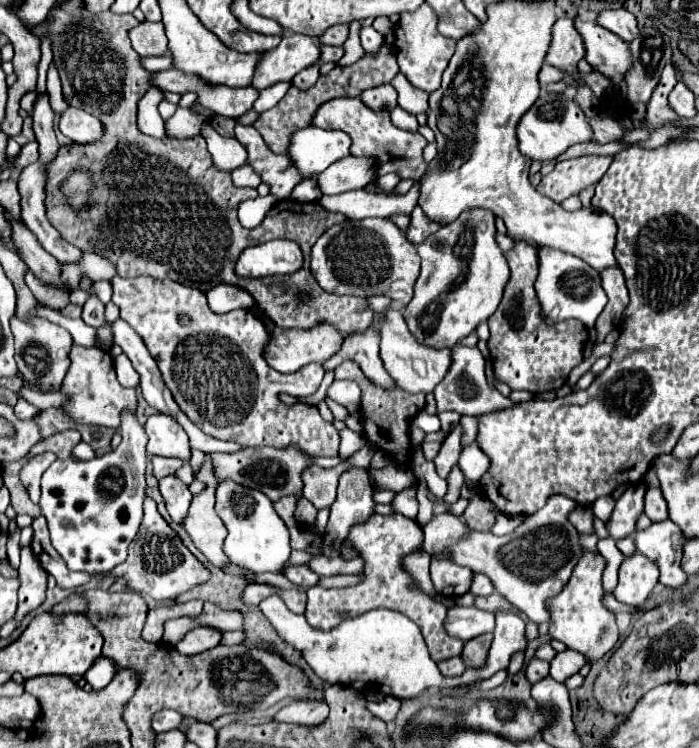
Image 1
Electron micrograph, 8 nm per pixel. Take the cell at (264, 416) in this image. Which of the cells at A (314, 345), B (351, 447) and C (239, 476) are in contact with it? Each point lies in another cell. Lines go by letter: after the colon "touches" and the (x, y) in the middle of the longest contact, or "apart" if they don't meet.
A: touches (278, 370)
B: touches (339, 443)
C: touches (282, 447)

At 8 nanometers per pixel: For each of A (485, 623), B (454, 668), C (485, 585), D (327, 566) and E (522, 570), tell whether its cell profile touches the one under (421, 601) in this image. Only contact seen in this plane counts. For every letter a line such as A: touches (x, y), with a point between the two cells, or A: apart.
A: touches (447, 630)
B: touches (449, 658)
C: apart
D: touches (363, 561)
E: touches (422, 537)

